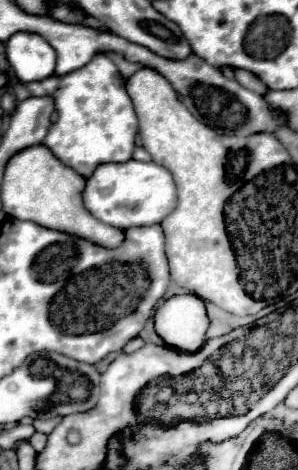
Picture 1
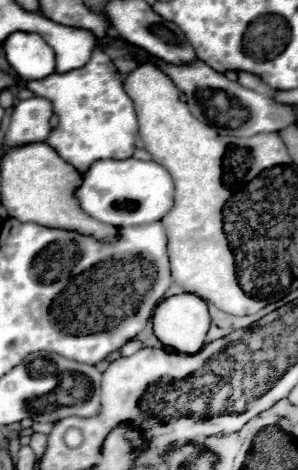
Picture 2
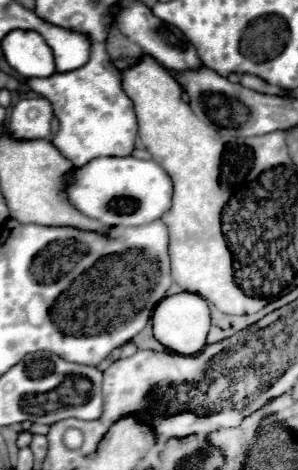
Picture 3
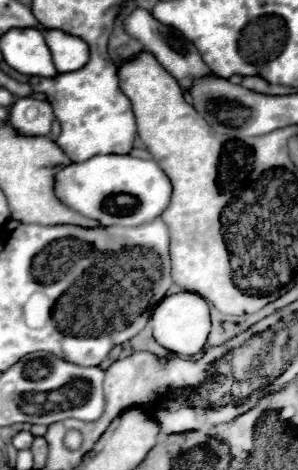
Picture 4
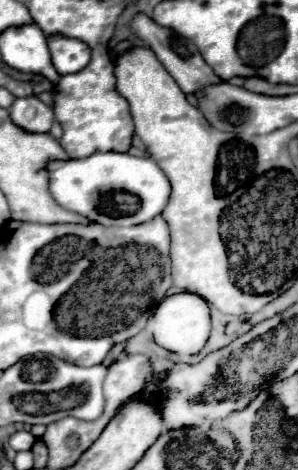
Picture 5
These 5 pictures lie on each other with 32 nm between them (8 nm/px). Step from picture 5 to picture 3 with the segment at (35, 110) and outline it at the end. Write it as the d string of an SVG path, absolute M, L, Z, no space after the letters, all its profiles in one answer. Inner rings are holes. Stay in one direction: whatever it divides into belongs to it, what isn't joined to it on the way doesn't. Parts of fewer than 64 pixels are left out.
M20 98L12 106L10 134L14 138L48 138L52 108L46 98Z

